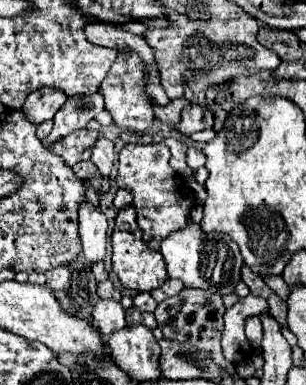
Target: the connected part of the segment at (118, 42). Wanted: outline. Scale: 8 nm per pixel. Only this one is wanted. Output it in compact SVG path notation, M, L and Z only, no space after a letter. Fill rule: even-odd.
M89 23L85 27L85 35L91 43L101 45L101 47L119 49L119 51L137 51L145 65L155 65L153 51L141 35L127 33L121 27L107 25L107 23Z

